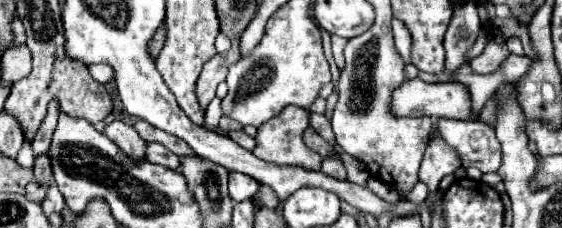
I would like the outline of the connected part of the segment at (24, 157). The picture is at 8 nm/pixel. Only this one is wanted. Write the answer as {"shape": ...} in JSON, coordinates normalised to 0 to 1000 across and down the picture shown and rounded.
{"shape":[[[44,623],[41,649],[30,675],[30,719],[41,728],[41,737],[55,737],[59,728],[59,702],[62,702],[62,684],[55,667],[55,640],[52,640],[52,623]]]}

